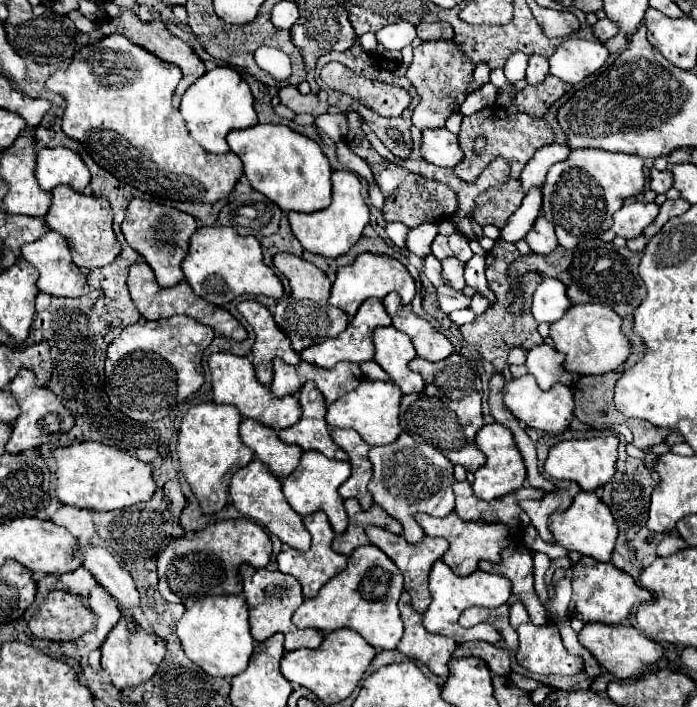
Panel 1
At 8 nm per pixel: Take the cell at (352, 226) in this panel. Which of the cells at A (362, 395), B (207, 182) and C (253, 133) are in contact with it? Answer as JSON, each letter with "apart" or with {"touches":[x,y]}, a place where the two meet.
{"A":"apart","B":"apart","C":{"touches":[319,209]}}

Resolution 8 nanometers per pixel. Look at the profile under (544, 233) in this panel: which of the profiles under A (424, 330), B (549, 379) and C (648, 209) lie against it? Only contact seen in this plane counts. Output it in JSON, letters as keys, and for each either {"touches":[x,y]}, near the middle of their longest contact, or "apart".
{"A":"apart","B":"apart","C":"apart"}

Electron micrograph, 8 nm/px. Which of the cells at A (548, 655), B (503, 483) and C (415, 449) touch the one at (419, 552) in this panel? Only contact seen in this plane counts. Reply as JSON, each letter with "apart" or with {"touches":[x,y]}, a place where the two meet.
{"A":"apart","B":"apart","C":{"touches":[411,543]}}

